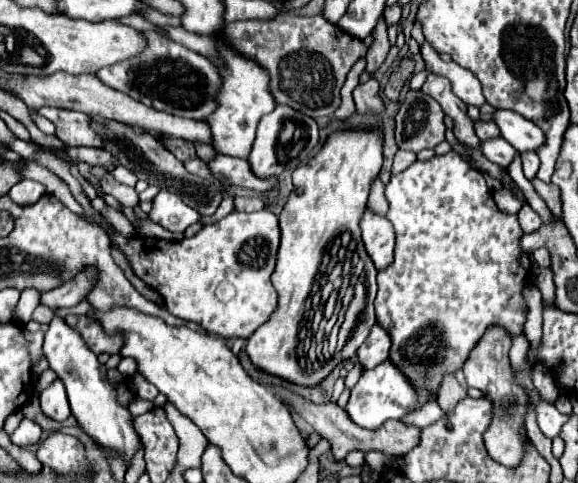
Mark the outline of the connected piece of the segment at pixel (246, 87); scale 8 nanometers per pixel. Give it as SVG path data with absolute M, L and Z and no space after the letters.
M226 49L226 53L220 55L220 63L216 63L214 59L210 61L214 63L214 67L222 77L222 85L214 95L214 101L218 101L218 109L208 119L204 119L212 129L212 149L218 155L248 159L260 117L272 113L276 107L276 101L270 93L270 81L268 81L270 75L256 61L244 55L236 55L230 49Z

